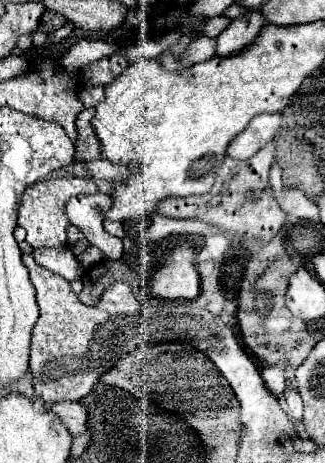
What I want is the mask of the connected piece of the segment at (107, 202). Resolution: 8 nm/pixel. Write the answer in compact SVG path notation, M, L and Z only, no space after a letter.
M95 193L95 195L77 195L65 205L65 213L69 221L79 227L89 241L103 251L107 259L121 259L123 241L119 237L109 235L103 229L103 209L111 207L111 195Z

